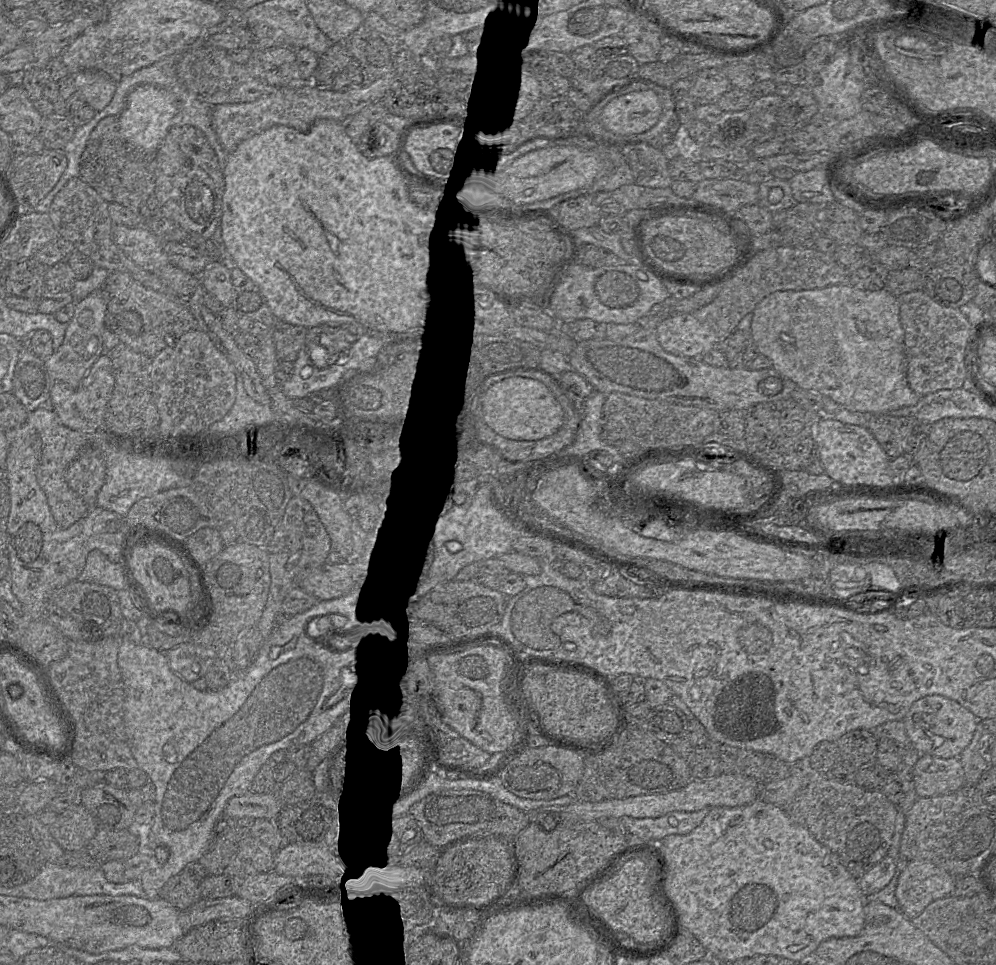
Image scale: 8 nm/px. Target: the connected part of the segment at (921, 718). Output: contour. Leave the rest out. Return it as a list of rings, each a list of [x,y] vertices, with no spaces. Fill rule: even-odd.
[[[932,694],[915,701],[902,721],[910,745],[921,754],[950,758],[959,757],[970,744],[980,719],[956,700]]]

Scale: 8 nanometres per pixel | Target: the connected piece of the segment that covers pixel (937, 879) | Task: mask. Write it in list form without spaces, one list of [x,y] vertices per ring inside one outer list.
[[[909,861],[895,890],[900,911],[913,919],[933,901],[953,895],[956,878],[929,861]]]

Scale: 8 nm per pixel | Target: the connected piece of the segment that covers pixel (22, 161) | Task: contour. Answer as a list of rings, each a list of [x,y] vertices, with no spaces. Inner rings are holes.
[[[44,149],[37,154],[14,155],[4,174],[22,211],[34,211],[55,187],[66,167],[63,150]]]

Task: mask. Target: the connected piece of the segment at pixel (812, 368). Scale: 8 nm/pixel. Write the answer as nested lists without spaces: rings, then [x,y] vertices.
[[[838,283],[823,288],[802,291],[776,291],[765,297],[753,310],[751,322],[752,339],[759,351],[768,357],[777,372],[795,382],[799,388],[819,392],[822,396],[832,398],[840,408],[862,414],[885,414],[902,407],[912,406],[920,400],[920,395],[911,389],[907,380],[907,358],[905,354],[905,331],[901,324],[898,297],[886,288],[864,290],[849,283]]]

